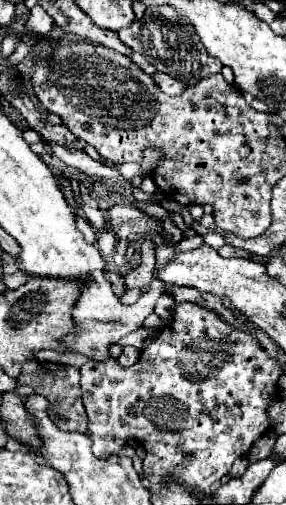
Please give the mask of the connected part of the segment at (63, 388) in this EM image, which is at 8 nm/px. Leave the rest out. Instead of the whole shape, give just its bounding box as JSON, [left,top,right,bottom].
[16,360,88,432]

